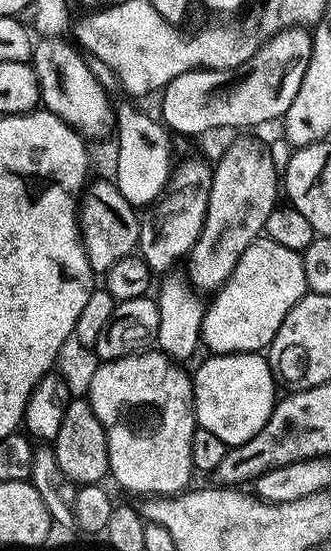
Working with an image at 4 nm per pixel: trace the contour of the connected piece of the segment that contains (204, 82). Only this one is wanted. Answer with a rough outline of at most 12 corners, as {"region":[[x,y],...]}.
{"region":[[277,31],[213,86],[202,68],[162,89],[181,134],[284,119],[313,51]]}

